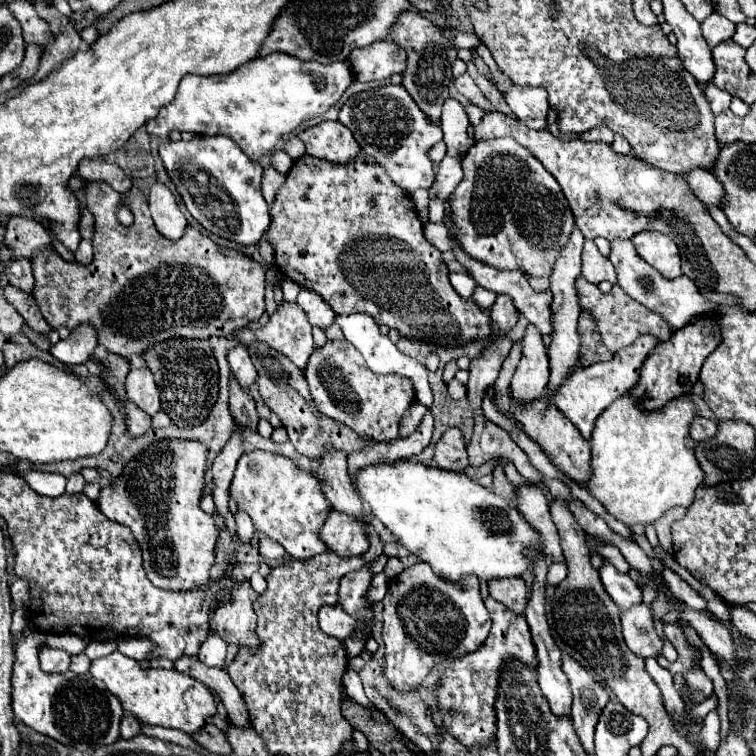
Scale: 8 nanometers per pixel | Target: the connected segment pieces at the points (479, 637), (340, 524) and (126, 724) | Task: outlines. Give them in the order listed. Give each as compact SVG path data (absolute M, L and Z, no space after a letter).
M418 563L390 581L382 603L382 639L386 645L382 675L398 693L416 693L432 667L474 653L490 631L490 615L474 575L454 583L442 581L430 565Z
M330 513L324 527L320 529L322 541L330 547L330 551L352 557L362 555L370 547L370 537L366 537L366 529L354 521L354 517L346 517L346 513Z
M124 715L122 725L120 725L120 735L122 735L124 739L132 739L132 737L136 737L138 733L140 733L140 721L138 721L136 717L132 717L132 715Z

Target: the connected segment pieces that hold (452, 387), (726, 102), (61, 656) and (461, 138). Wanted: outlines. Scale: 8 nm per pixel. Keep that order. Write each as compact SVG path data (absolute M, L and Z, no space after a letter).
M452 379L450 383L448 383L448 395L452 397L452 399L464 399L466 395L468 395L468 387L466 385L462 385L462 383L458 383L456 379Z
M712 81L704 85L704 95L706 95L706 99L708 99L714 115L718 115L718 113L722 113L722 111L726 111L730 107L730 99L732 99L730 93L714 87Z
M44 645L40 649L40 667L42 667L42 671L46 671L46 673L64 673L64 671L68 671L68 665L70 665L70 655L66 651L58 651L58 649L52 649L48 645Z
M446 99L444 107L442 107L442 117L440 117L440 125L444 131L444 143L446 143L446 155L450 157L464 157L466 149L474 143L466 129L470 125L468 115L464 111L464 107L456 101L456 99Z

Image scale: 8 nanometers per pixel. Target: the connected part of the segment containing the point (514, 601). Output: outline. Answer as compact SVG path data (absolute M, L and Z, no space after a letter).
M494 579L488 583L488 591L496 601L504 603L516 615L526 613L528 587L524 579Z

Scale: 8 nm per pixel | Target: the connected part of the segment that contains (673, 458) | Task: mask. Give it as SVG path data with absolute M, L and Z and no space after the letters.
M624 393L618 397L604 413L596 419L596 427L592 431L592 469L594 475L588 481L588 491L606 507L610 515L614 515L624 525L632 527L634 523L654 523L672 507L690 507L696 495L696 489L704 485L704 473L694 457L694 441L688 435L690 421L698 415L696 405L686 397L676 397L666 403L662 409L646 411L638 405L638 401Z

